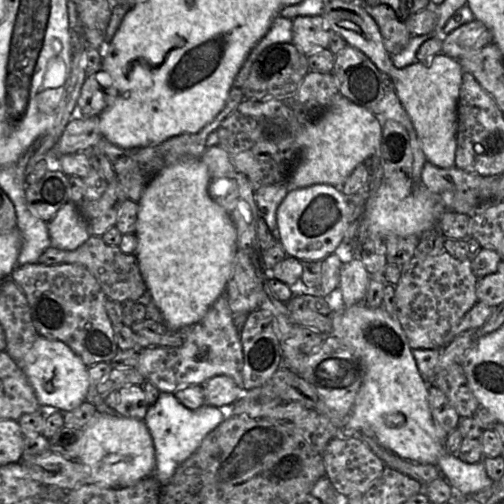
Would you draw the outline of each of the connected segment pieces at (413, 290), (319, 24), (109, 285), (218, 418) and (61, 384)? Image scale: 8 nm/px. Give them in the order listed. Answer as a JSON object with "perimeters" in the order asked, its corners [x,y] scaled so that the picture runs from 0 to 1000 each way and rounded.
{"perimeters":[[[[889,500],[851,510],[819,510],[796,532],[794,556],[784,567],[784,625],[790,631],[817,692],[877,692],[883,667],[917,635],[948,597],[948,552],[937,538],[937,514],[909,516]]],[[[639,30],[593,32],[581,38],[579,87],[607,111],[651,95],[657,63],[653,48]]],[[[181,466],[173,478],[149,496],[93,492],[77,510],[77,524],[159,524],[194,558],[212,591],[232,599],[248,595],[276,597],[290,581],[292,569],[280,546],[268,506],[248,504],[232,488],[212,486],[202,470]]],[[[317,778],[284,833],[304,873],[310,907],[306,946],[319,964],[337,954],[353,927],[397,887],[405,869],[448,831],[448,813],[413,802],[377,813],[343,780]]],[[[79,665],[42,714],[40,732],[56,750],[89,819],[99,813],[133,817],[153,810],[171,796],[183,764],[175,728],[133,683]]]]}

